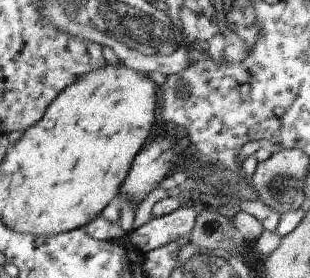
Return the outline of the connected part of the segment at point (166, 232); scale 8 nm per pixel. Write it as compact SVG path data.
M180 207L169 215L153 218L149 220L145 226L128 233L131 243L143 254L173 244L174 241L180 238L189 237L189 233L191 233L192 229L195 227L196 217L198 215L197 211L191 207Z

